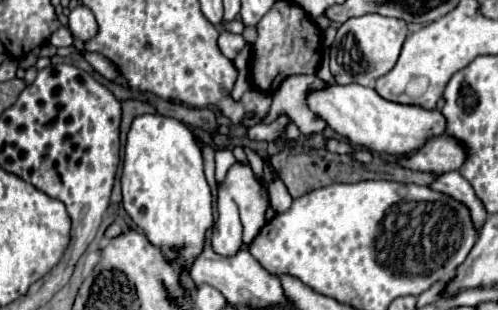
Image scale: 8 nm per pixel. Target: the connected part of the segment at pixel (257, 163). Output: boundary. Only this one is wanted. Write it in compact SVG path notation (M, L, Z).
M243 147L243 151L245 151L245 155L247 155L247 159L249 159L249 165L253 167L255 175L257 175L257 177L263 177L263 159L261 159L253 149L249 149L249 147Z

